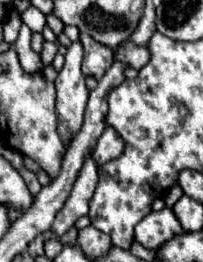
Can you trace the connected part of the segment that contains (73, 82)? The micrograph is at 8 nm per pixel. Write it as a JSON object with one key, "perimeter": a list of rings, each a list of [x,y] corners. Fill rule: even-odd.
{"perimeter":[[[73,42],[65,54],[65,66],[59,72],[55,86],[57,86],[57,132],[63,136],[63,144],[69,146],[73,136],[79,132],[83,124],[83,112],[87,106],[89,90],[85,88],[85,80],[81,74],[81,62],[84,49],[81,42]]]}

